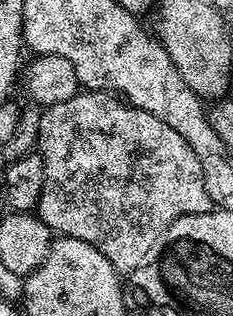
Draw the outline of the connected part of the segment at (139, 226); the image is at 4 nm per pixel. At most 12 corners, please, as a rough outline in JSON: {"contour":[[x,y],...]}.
{"contour":[[105,90],[42,110],[36,217],[129,276],[215,209],[196,152]]}

